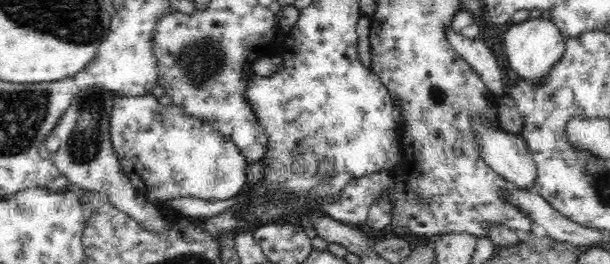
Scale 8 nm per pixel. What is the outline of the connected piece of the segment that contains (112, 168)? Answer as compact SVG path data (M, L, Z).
M98 86L88 87L74 96L68 110L41 145L41 154L46 160L53 160L58 176L65 176L69 182L84 190L99 192L104 201L116 205L134 217L142 227L152 232L165 229L165 220L156 205L146 201L138 192L128 175L122 173L121 162L114 153L110 139L110 112L114 104L114 93Z

